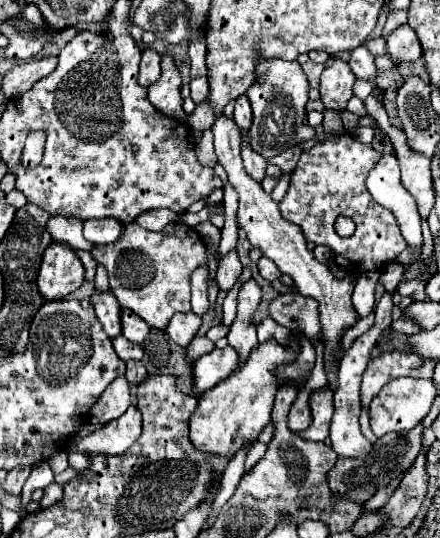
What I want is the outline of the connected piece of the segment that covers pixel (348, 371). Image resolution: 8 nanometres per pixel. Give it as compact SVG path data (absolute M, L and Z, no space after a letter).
M386 291L374 309L374 315L376 315L374 327L368 333L364 333L362 337L358 337L352 343L352 347L342 355L342 361L340 361L340 371L338 371L340 381L338 381L338 389L334 393L334 417L332 417L332 427L330 427L330 439L332 439L334 451L342 457L360 457L372 449L372 443L362 435L360 423L358 423L360 411L362 411L362 407L360 407L360 379L362 379L362 373L370 361L370 353L376 345L378 335L384 329L388 329L392 323L392 307L394 307L392 291Z

